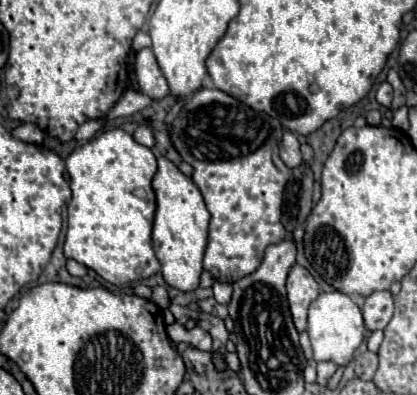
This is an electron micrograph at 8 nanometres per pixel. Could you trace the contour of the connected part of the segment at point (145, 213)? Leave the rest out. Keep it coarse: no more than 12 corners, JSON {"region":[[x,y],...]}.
{"region":[[124,130],[82,150],[126,150],[106,194],[74,184],[66,258],[106,282],[146,280],[156,156]]}

